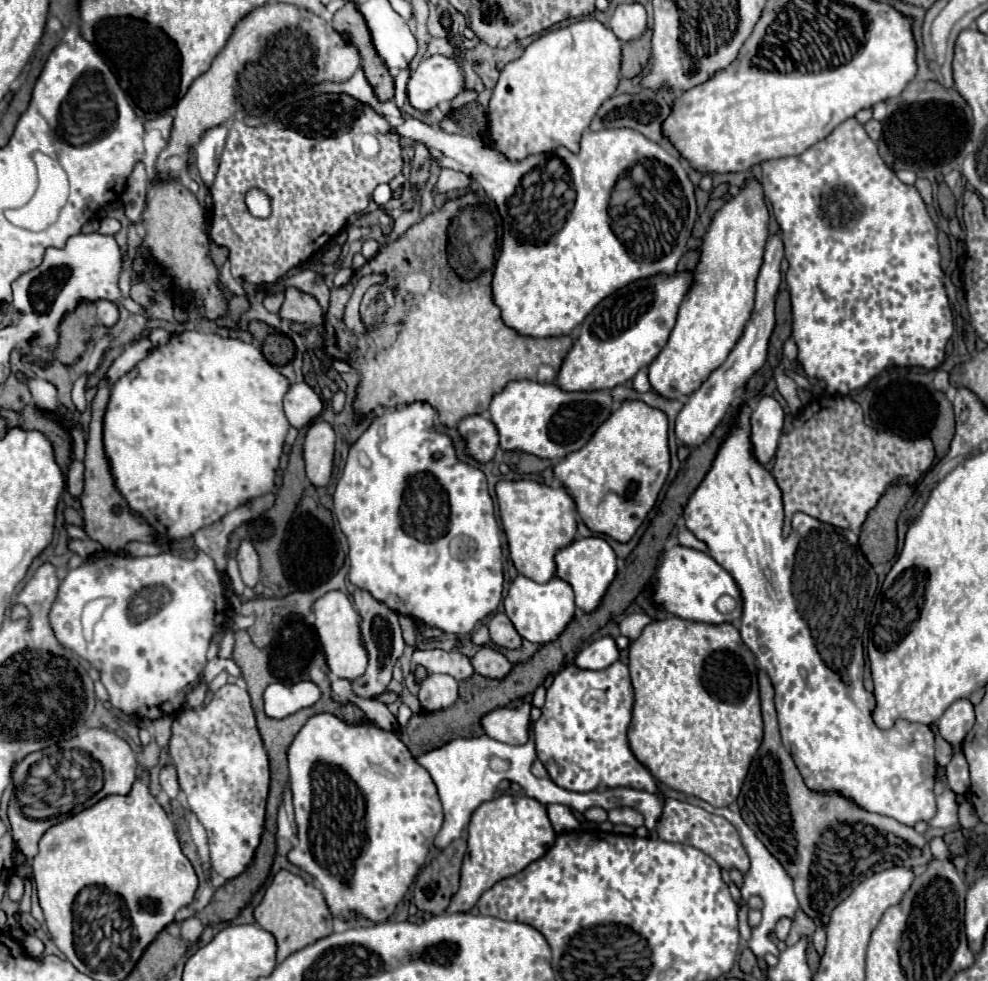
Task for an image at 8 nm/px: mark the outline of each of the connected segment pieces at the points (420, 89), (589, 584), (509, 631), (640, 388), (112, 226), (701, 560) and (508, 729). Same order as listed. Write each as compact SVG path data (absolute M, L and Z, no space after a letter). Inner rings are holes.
M433 55L423 59L411 75L407 89L411 105L419 111L431 111L451 101L465 89L465 71L459 57Z
M587 537L573 541L569 547L561 549L555 555L555 563L557 563L557 577L573 587L575 603L585 613L591 613L601 603L607 587L611 585L617 573L617 557L609 547L609 543L601 537Z
M495 613L489 619L489 633L491 633L491 641L495 645L507 647L507 649L519 649L521 647L521 635L517 633L517 629L513 627L513 623L509 621L509 617L505 613Z
M641 369L641 371L635 375L635 379L633 379L633 389L635 389L637 393L647 393L647 391L651 391L651 385L649 385L649 379L647 379L647 369Z
M105 217L105 219L101 219L99 233L103 233L103 235L115 235L119 229L121 229L121 223L119 223L117 219L111 219L111 217Z
M675 545L669 551L665 551L663 555L663 563L661 569L657 571L657 585L655 585L655 595L653 601L657 605L661 605L665 611L689 619L689 621L703 621L703 623L723 623L723 621L735 621L741 617L743 611L743 599L741 599L741 591L739 585L735 583L735 579L731 577L729 571L725 571L711 555L697 551L697 549L689 549L683 545ZM721 595L731 595L739 601L739 607L733 613L723 615L715 603Z
M521 705L521 707L503 707L487 713L481 719L481 725L485 733L497 741L509 743L509 745L523 745L529 741L529 727L531 727L531 717L529 717L531 707Z

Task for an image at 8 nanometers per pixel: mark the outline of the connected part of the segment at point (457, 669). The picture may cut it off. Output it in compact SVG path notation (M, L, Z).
M415 649L413 661L423 665L429 673L447 673L457 681L463 681L473 675L473 665L467 656L459 651L443 651L443 649Z

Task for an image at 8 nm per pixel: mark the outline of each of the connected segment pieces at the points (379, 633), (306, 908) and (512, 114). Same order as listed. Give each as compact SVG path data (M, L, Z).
M355 589L353 591L353 603L361 615L361 635L363 635L363 643L365 649L369 653L369 667L365 671L363 677L351 681L353 683L353 691L359 693L365 699L373 699L375 695L387 691L387 683L391 681L393 675L393 667L397 663L397 659L403 653L405 641L401 637L401 625L399 625L399 615L395 611L391 611L389 607L385 607L385 603L373 599L373 595L369 595L369 591L365 589Z
M285 869L275 873L271 885L265 891L263 901L253 911L259 927L269 931L277 941L277 963L283 963L291 953L315 943L333 933L333 915L321 895L321 891L305 883L299 875L293 875Z
M593 17L541 35L525 49L525 53L517 61L511 61L499 75L497 87L491 95L491 103L487 109L493 147L505 153L511 161L519 161L535 153L549 153L561 145L577 153L579 139L583 131L589 129L593 115L597 113L601 103L615 93L619 85L619 71L621 39L617 39L607 25Z

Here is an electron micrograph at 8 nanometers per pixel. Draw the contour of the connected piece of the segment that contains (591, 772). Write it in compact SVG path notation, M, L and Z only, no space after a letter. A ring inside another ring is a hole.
M621 661L603 671L583 671L569 665L555 677L547 689L541 719L533 723L537 757L555 785L577 793L595 791L597 787L631 787L659 793L655 777L637 761L627 741L633 701L629 667ZM593 689L605 693L601 705L585 703L585 695Z

